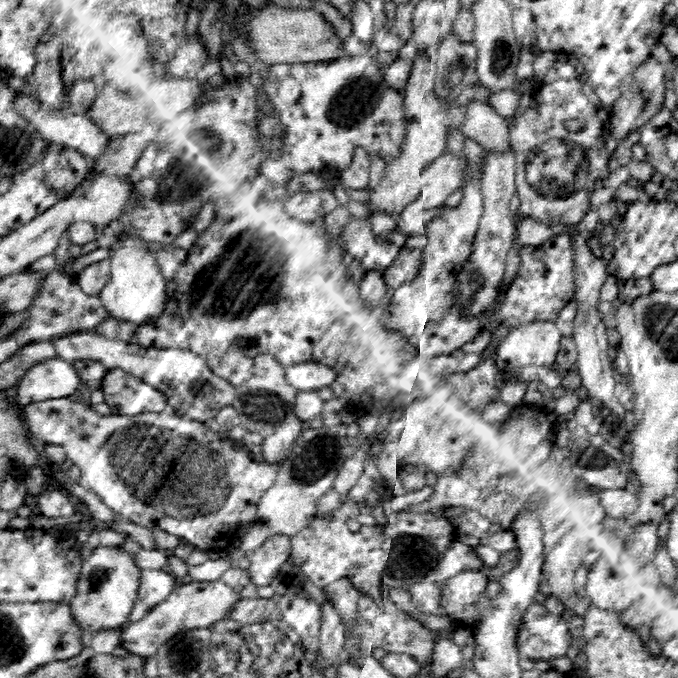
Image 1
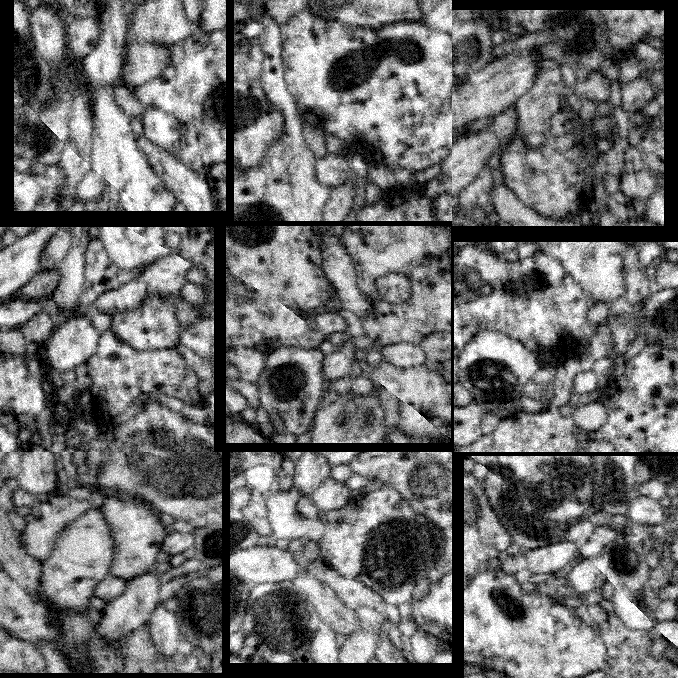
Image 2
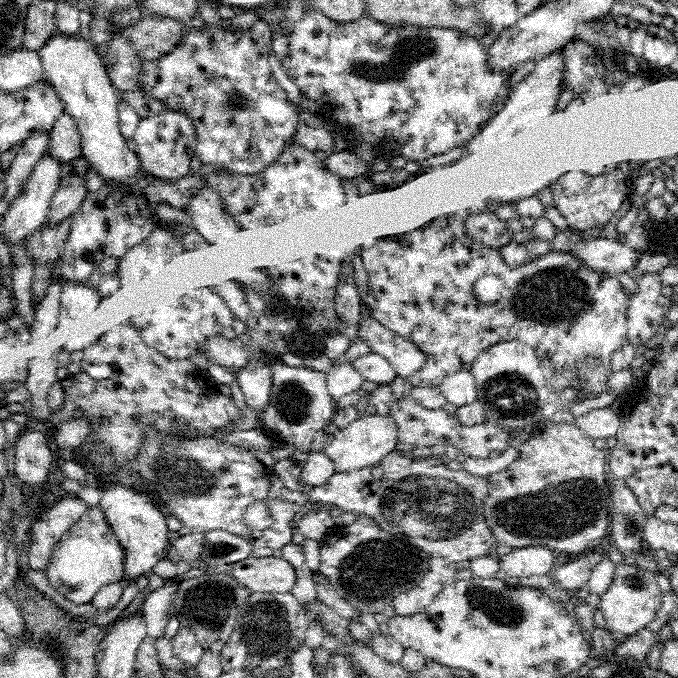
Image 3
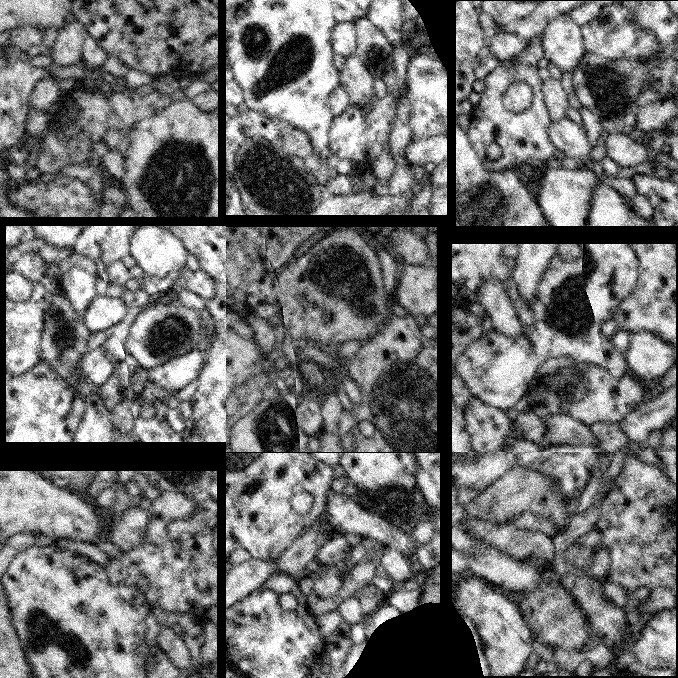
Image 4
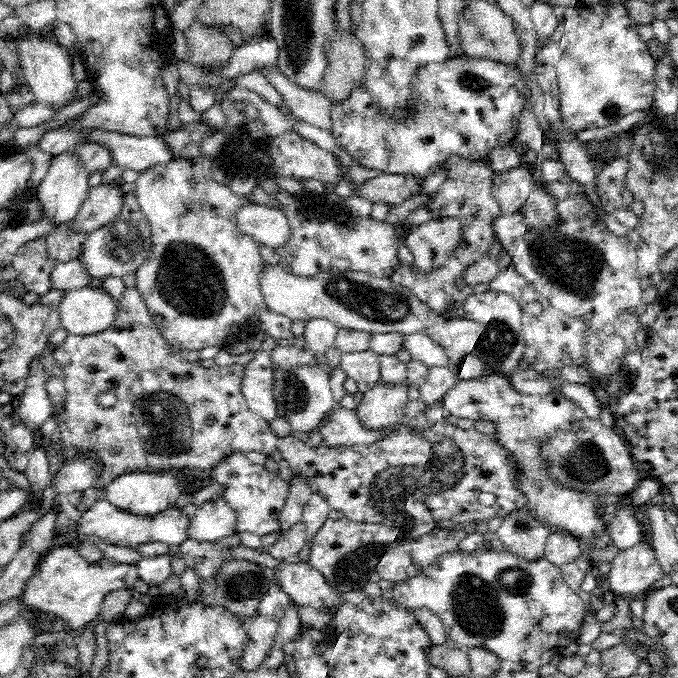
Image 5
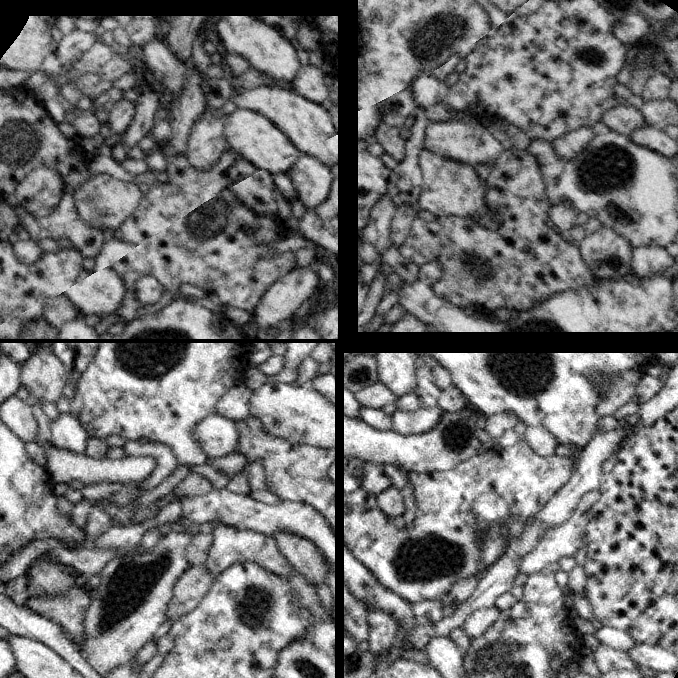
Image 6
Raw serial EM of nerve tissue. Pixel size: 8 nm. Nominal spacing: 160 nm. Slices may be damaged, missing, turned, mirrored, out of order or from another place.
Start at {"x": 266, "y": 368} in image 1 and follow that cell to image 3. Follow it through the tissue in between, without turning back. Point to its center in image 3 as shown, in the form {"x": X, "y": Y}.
{"x": 301, "y": 407}

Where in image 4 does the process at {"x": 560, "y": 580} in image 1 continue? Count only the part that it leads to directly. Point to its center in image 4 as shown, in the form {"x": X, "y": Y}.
{"x": 412, "y": 247}

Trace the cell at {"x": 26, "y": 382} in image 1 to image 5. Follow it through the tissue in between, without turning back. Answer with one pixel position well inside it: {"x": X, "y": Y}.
{"x": 87, "y": 310}

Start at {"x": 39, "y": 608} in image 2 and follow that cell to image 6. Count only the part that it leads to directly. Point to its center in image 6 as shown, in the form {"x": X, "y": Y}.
{"x": 310, "y": 127}

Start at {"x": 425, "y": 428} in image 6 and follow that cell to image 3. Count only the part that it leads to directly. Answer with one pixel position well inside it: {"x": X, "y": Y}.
{"x": 401, "y": 354}

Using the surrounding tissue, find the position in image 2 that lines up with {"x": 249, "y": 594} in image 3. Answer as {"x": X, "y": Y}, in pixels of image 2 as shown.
{"x": 263, "y": 581}

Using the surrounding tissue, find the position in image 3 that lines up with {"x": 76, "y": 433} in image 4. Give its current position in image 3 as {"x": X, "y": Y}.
{"x": 290, "y": 275}

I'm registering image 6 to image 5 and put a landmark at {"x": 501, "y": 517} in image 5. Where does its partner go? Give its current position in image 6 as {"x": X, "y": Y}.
{"x": 577, "y": 259}

